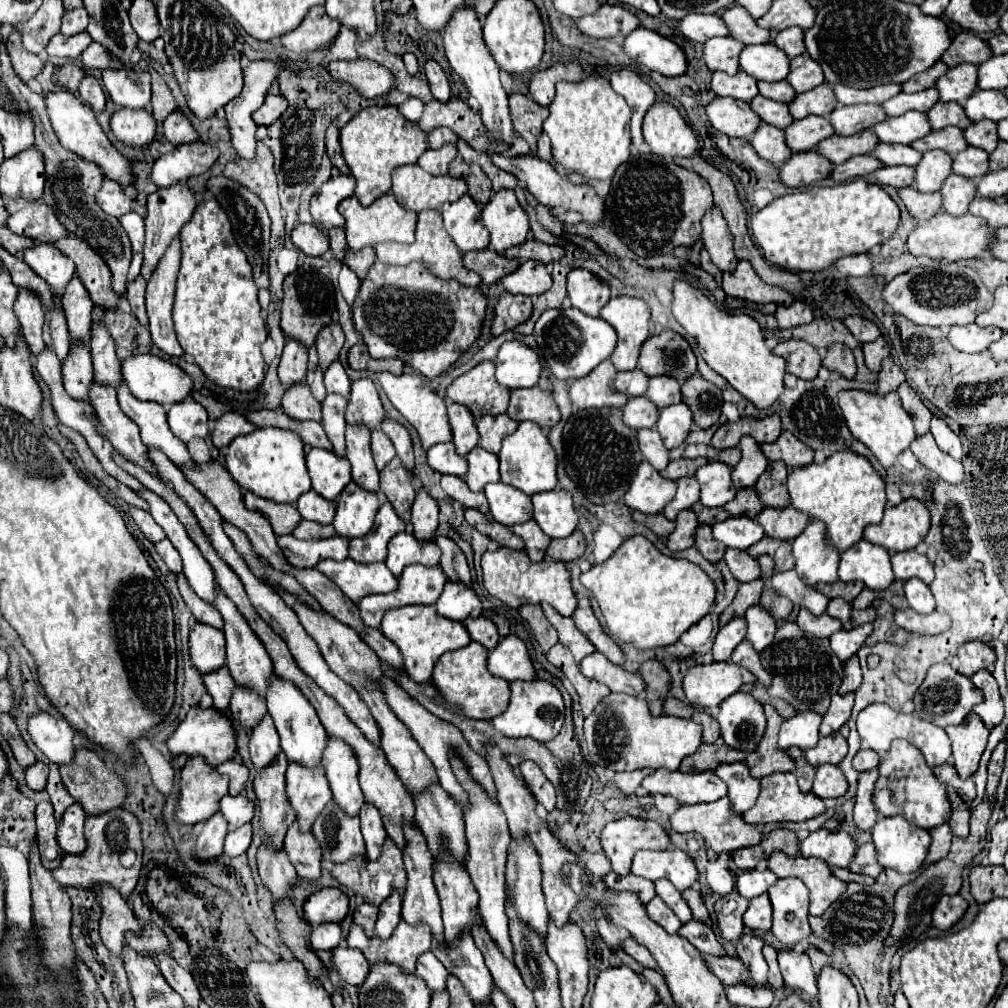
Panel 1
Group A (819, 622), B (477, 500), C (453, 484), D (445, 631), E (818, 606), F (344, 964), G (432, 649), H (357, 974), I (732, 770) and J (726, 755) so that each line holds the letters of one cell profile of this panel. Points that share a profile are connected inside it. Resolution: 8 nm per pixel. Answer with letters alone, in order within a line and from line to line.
A
B C
D G
E
F H
I
J

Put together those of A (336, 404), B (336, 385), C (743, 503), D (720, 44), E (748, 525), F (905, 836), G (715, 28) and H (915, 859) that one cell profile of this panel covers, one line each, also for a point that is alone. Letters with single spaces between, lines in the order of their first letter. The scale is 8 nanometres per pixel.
A
B
C
D
E
F H
G

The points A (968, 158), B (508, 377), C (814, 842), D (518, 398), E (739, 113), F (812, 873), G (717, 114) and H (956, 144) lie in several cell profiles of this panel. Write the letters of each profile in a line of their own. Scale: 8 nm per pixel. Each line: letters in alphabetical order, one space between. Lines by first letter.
A
B
C
D
E G
F
H

